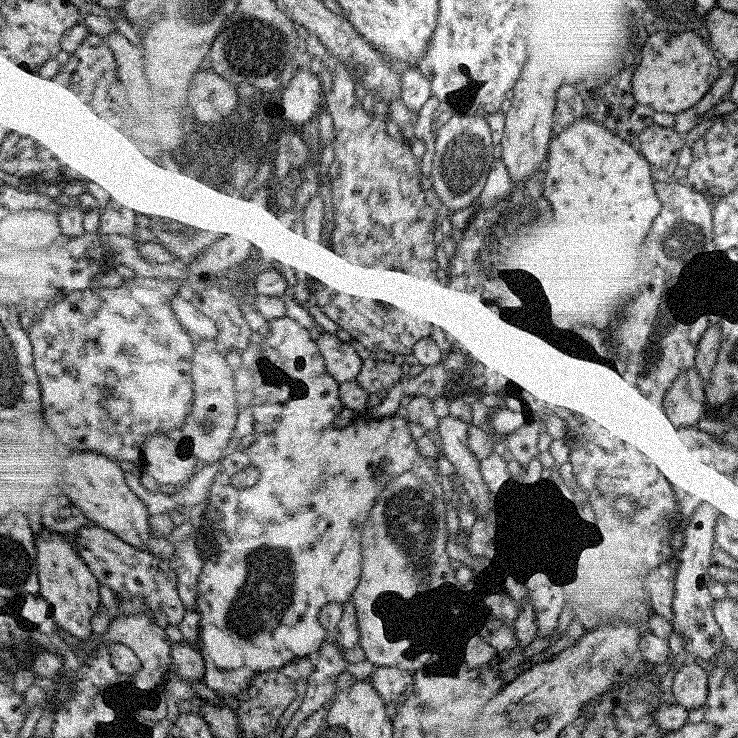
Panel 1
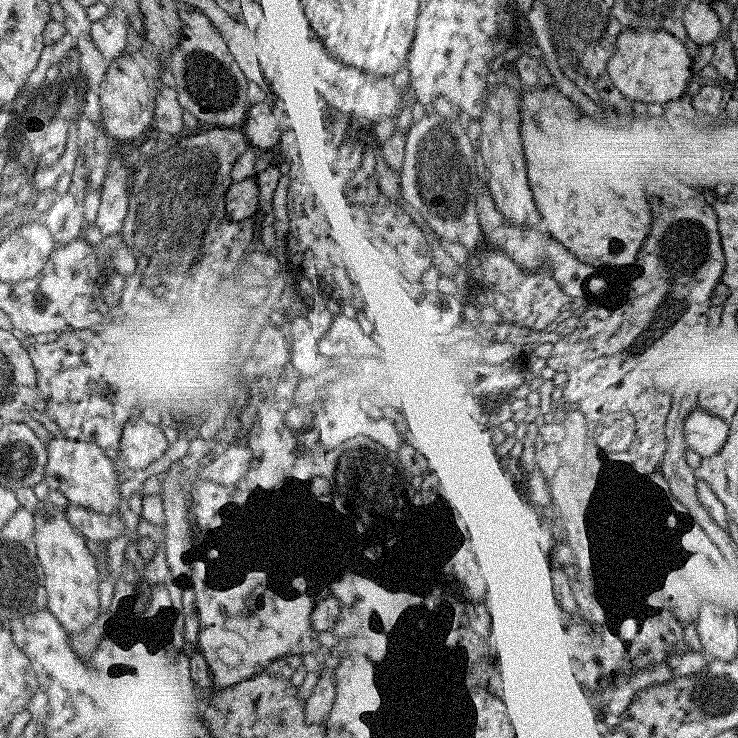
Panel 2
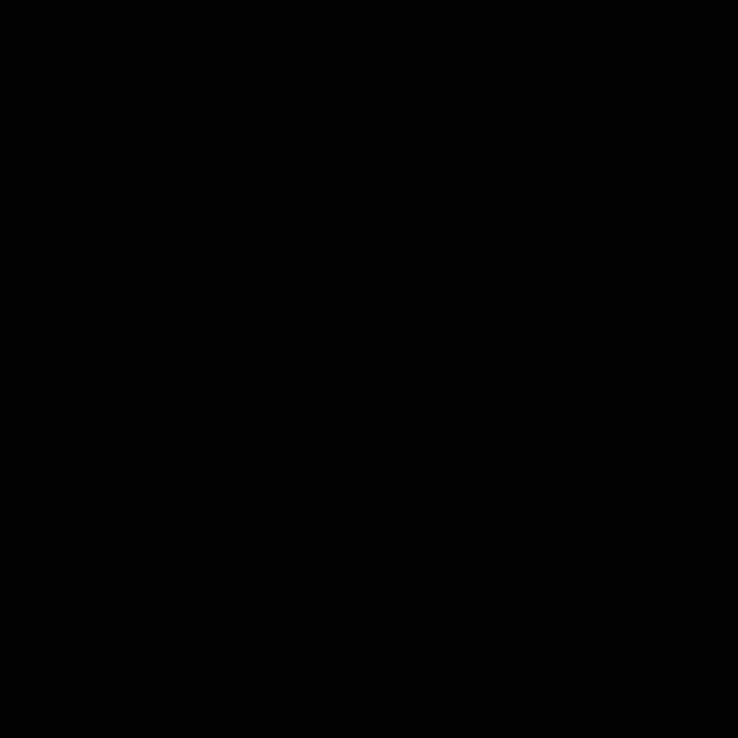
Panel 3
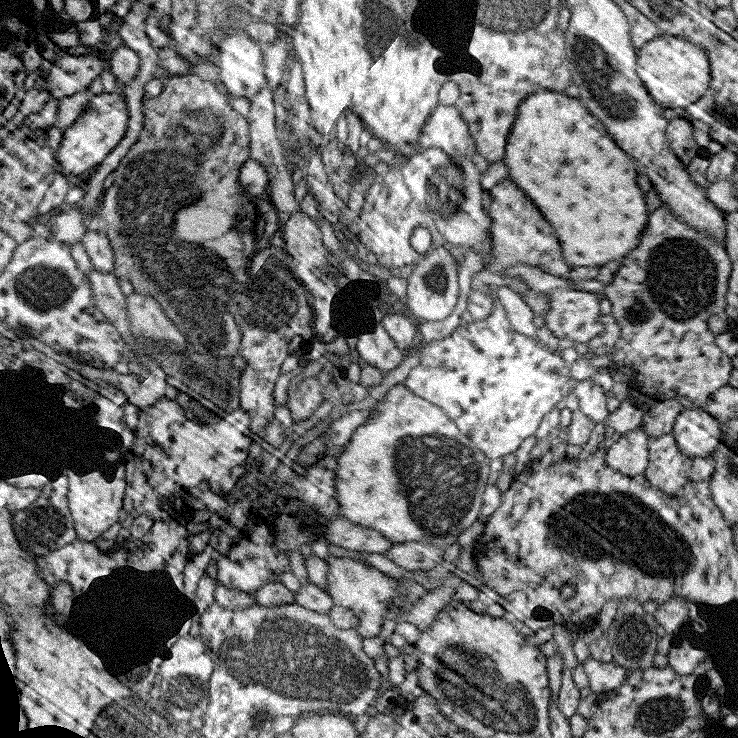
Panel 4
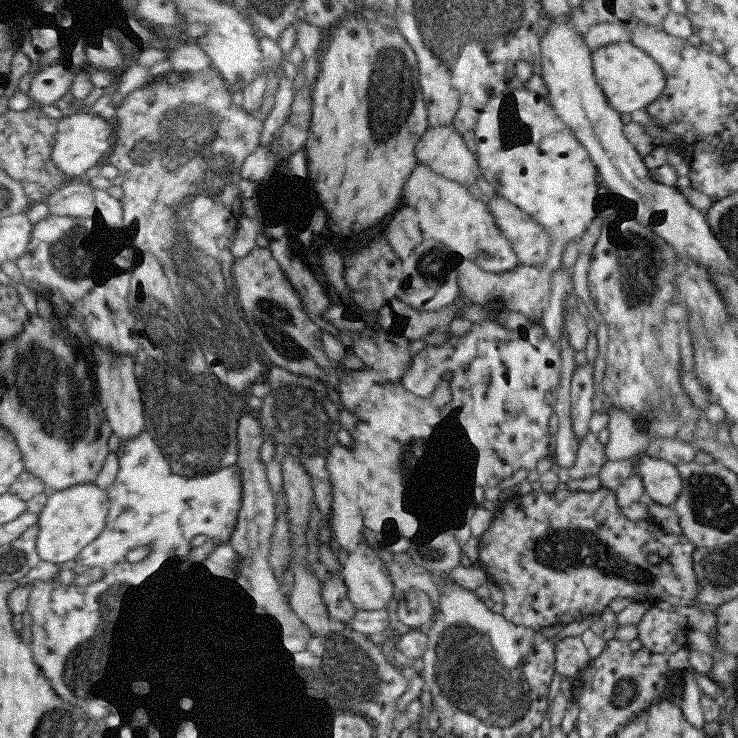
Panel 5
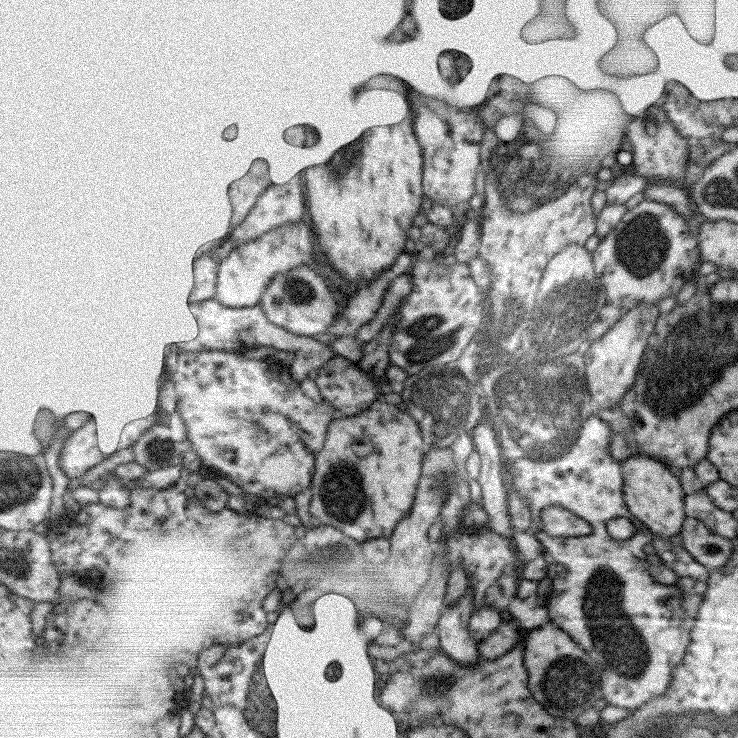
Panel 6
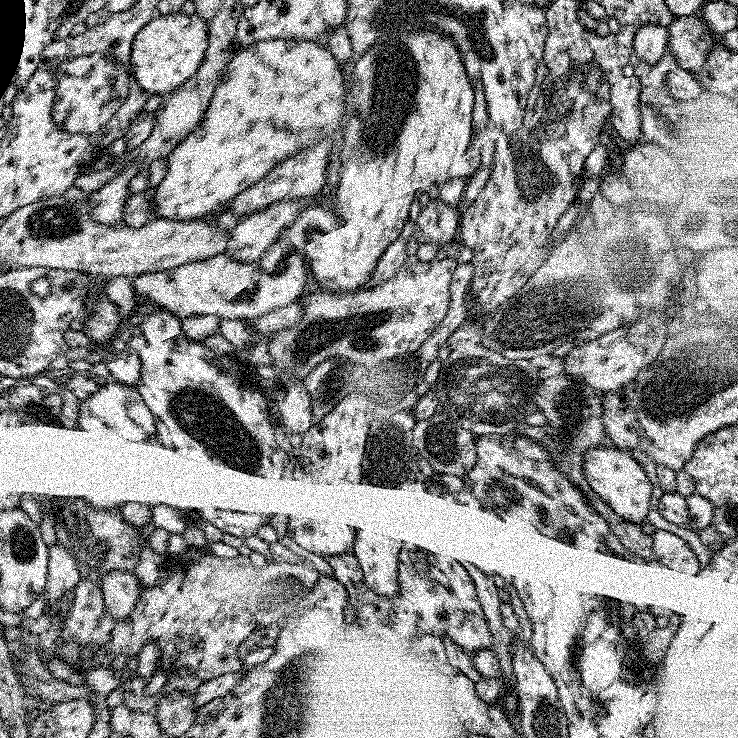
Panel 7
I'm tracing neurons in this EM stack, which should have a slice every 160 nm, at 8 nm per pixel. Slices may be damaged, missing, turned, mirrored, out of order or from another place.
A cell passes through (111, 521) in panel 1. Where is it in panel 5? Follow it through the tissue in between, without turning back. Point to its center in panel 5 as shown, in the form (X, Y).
(52, 397)

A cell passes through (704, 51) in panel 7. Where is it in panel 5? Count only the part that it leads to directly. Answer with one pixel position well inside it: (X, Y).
(18, 142)

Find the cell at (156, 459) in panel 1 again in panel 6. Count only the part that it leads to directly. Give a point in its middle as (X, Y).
(611, 366)

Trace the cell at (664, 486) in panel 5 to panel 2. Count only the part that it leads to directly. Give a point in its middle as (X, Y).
(704, 434)

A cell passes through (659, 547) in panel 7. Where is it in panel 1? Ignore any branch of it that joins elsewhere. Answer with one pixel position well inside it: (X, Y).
(6, 564)

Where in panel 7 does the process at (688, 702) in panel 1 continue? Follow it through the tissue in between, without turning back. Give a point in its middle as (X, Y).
(64, 728)

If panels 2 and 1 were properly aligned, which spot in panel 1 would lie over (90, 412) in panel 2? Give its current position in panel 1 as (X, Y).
(84, 411)

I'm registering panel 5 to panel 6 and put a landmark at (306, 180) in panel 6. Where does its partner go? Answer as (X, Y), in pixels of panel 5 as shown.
(414, 185)

